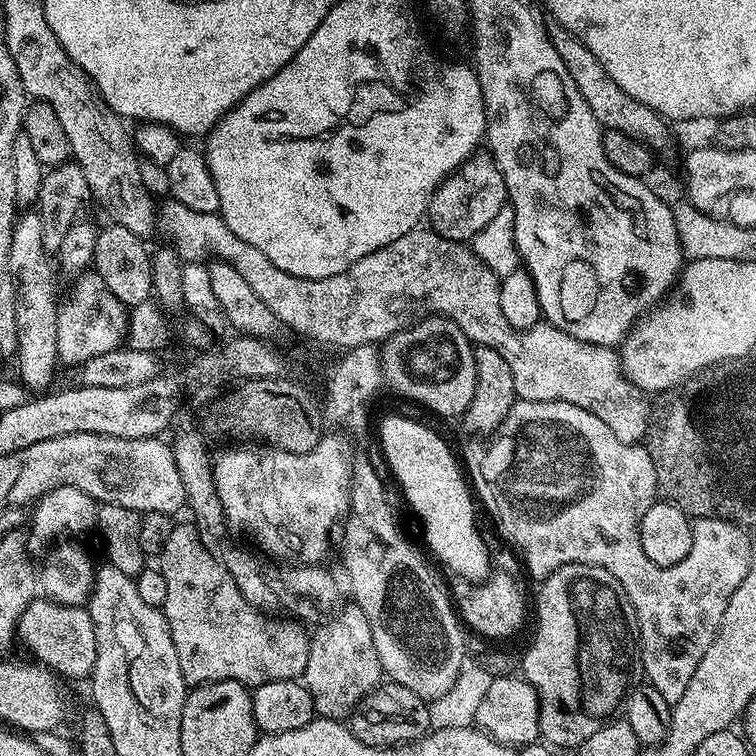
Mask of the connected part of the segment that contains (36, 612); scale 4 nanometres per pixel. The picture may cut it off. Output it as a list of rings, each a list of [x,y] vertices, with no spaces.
[[[47,598],[32,600],[20,619],[19,639],[24,639],[26,647],[32,651],[31,659],[43,667],[55,672],[59,677],[69,676],[72,680],[87,681],[94,670],[94,662],[98,662],[98,638],[94,634],[94,622],[90,618],[87,607],[78,605],[62,605]]]

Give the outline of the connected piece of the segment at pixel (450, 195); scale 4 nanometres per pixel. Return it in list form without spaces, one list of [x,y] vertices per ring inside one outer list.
[[[474,154],[462,167],[455,168],[436,187],[436,193],[428,203],[427,223],[432,231],[448,240],[471,241],[473,236],[494,219],[498,210],[506,205],[508,191],[498,166],[492,161],[491,155],[480,155]]]

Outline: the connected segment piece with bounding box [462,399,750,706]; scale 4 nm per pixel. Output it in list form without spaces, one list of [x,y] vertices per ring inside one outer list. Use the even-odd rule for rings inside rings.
[[[517,399],[496,431],[487,433],[483,438],[472,438],[472,441],[465,446],[464,456],[462,452],[462,464],[482,508],[482,503],[484,503],[484,508],[492,515],[492,520],[496,523],[501,538],[506,543],[513,544],[520,551],[520,556],[524,559],[530,575],[536,576],[535,578],[543,578],[567,564],[593,564],[614,574],[614,578],[622,586],[622,590],[626,590],[626,598],[630,598],[630,606],[636,615],[638,660],[642,668],[644,664],[644,672],[648,675],[645,676],[647,683],[652,684],[654,690],[658,690],[658,694],[662,694],[662,698],[666,698],[669,706],[676,704],[678,698],[682,698],[683,692],[686,691],[690,678],[694,678],[694,670],[698,670],[698,662],[702,662],[702,654],[706,654],[706,650],[710,650],[710,642],[714,642],[714,638],[718,634],[718,626],[722,622],[722,614],[726,614],[730,594],[734,594],[734,590],[738,590],[738,586],[742,586],[742,578],[746,578],[746,574],[750,570],[749,533],[731,519],[720,519],[717,515],[702,517],[693,523],[692,549],[690,554],[686,554],[686,558],[682,558],[682,562],[665,568],[650,562],[650,558],[646,558],[646,550],[642,550],[640,523],[650,501],[657,495],[654,462],[651,461],[646,447],[640,444],[627,444],[614,438],[614,430],[610,430],[610,426],[606,426],[606,422],[602,422],[602,418],[598,418],[594,414],[590,414],[590,410],[582,410],[582,406],[574,406],[570,402],[558,402],[557,400],[554,402],[530,402]]]

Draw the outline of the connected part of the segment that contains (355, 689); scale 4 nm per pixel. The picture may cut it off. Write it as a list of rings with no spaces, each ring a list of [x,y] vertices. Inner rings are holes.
[[[354,602],[346,603],[333,615],[325,620],[311,633],[308,642],[308,657],[302,682],[314,700],[317,717],[326,720],[343,721],[351,717],[361,707],[362,701],[376,691],[382,680],[382,669],[378,650],[374,650],[374,634],[370,634],[370,622],[366,622],[366,614]]]

